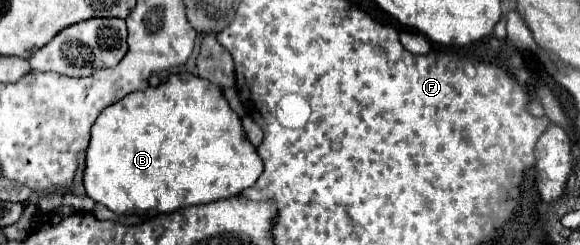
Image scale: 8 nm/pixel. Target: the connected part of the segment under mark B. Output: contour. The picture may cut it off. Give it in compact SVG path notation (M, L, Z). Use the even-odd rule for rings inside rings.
M181 72L171 74L159 88L133 92L105 108L105 114L99 114L91 130L83 182L91 200L118 216L143 215L153 210L157 215L237 196L241 190L253 186L261 172L263 162L249 142L239 116L223 98L221 88L199 76Z

